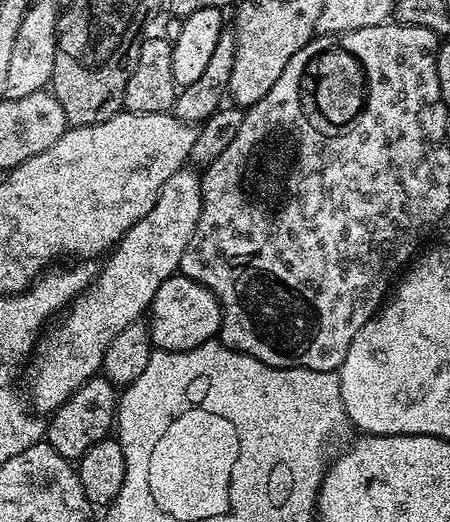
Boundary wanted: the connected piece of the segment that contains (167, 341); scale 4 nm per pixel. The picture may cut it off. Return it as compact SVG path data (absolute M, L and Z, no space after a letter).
M177 272L164 281L158 292L154 292L154 300L146 311L146 325L155 349L182 352L198 348L219 335L220 305L205 286Z

